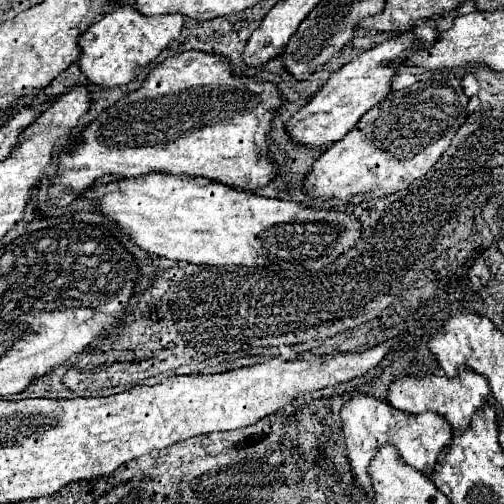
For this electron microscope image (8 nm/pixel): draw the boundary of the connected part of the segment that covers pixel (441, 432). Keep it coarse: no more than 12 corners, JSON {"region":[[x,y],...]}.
{"region":[[355,394],[341,422],[357,484],[371,494],[369,462],[395,444],[425,470],[451,440],[435,412],[407,416]]}

